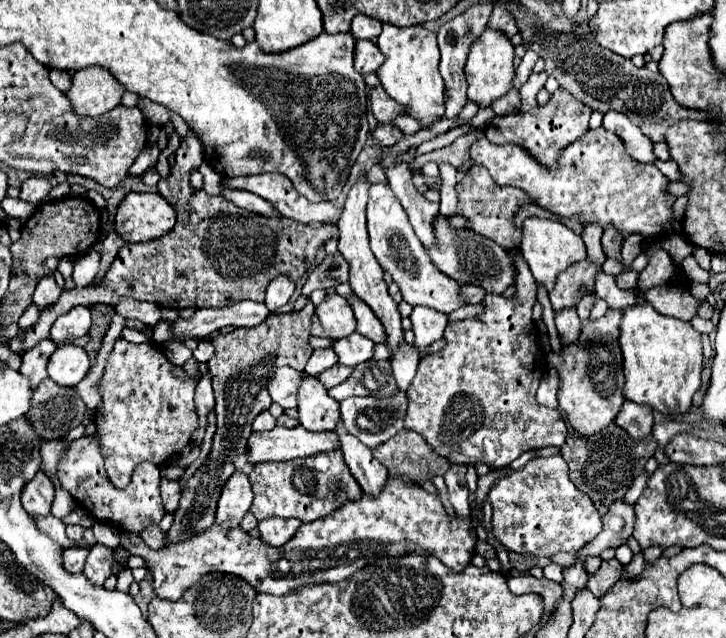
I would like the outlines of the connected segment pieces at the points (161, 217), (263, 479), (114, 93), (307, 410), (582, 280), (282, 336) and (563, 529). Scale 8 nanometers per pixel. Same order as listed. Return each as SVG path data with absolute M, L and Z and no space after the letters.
M128 193L118 205L114 231L128 243L152 241L176 223L174 209L158 193Z
M340 449L284 463L258 463L248 477L254 491L250 513L258 521L270 517L296 517L302 523L310 523L346 503L358 501L362 495L362 489L344 463Z
M86 67L72 75L66 97L78 117L100 117L120 103L122 93L124 87L106 69Z
M302 373L298 389L298 419L308 431L332 431L340 419L340 405L328 397L326 387L312 375Z
M588 259L570 265L564 273L558 273L556 285L550 291L550 301L554 311L574 307L584 295L594 291L594 275L598 267L592 265Z
M308 299L302 311L278 314L270 313L268 319L256 327L238 327L228 335L218 335L212 339L216 349L214 357L208 361L212 387L216 397L216 415L218 415L218 429L214 435L214 445L204 461L204 465L190 477L186 489L182 491L180 507L174 513L174 523L166 533L166 545L174 545L186 541L202 529L208 529L214 523L214 511L220 497L220 491L228 477L234 473L232 459L246 451L246 439L252 433L254 417L268 409L272 399L268 395L268 381L276 367L288 365L294 369L304 371L312 349L308 347L310 337L310 319L314 315L314 305Z
M562 455L534 457L522 469L500 477L490 493L494 537L510 551L552 557L558 551L578 551L602 529L602 517L592 499L570 481Z

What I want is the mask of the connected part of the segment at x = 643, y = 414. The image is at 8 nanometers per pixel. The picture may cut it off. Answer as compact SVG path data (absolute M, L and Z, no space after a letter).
M624 401L616 423L626 429L634 439L642 439L648 433L652 433L652 425L654 425L654 415L652 409L648 409L646 405L636 405L632 401Z

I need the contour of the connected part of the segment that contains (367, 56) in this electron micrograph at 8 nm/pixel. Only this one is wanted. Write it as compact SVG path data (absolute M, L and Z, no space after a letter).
M356 41L356 71L360 75L376 73L378 67L384 63L384 55L372 41Z

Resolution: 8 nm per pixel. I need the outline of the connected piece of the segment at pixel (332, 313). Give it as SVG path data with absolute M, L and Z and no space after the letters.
M338 293L326 295L324 301L316 307L320 325L324 327L328 339L338 341L350 337L356 331L356 317L350 303Z

